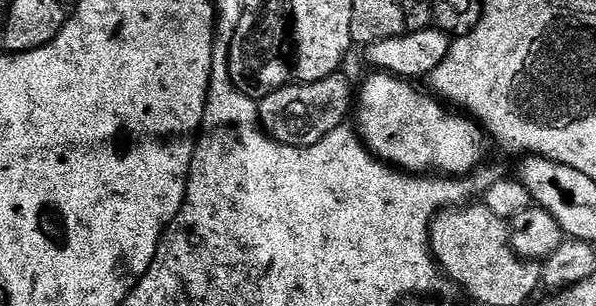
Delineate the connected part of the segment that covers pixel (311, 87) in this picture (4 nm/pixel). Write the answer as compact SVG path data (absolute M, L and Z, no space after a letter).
M342 72L331 73L328 77L322 77L315 82L288 83L279 90L273 91L268 97L258 102L259 124L264 133L273 141L280 141L283 145L316 145L325 135L329 135L334 129L340 128L347 117L347 112L353 109L353 85L343 78Z

